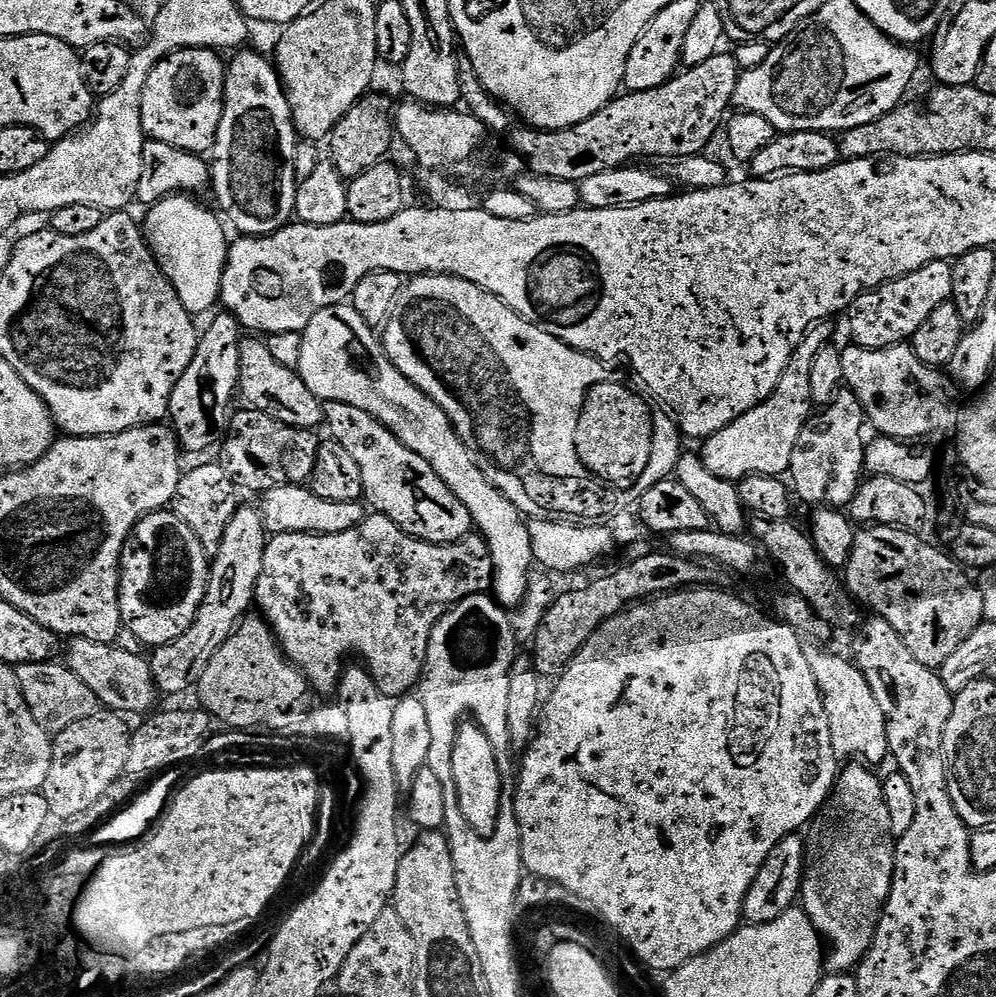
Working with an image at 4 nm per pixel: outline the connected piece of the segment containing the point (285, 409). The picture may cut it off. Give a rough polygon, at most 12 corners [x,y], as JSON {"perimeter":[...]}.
{"perimeter":[[265,341],[240,342],[248,408],[317,429],[323,403]]}

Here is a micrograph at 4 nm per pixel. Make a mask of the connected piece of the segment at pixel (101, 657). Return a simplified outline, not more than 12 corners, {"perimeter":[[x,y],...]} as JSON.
{"perimeter":[[81,636],[68,669],[105,709],[157,707],[152,665],[128,648]]}

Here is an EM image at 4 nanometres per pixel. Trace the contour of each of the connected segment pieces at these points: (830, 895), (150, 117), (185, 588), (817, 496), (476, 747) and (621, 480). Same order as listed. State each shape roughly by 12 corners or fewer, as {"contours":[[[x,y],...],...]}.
{"contours":[[[839,769],[811,821],[802,907],[848,974],[896,865],[881,777]],[[179,48],[142,90],[147,139],[211,153],[226,64]],[[171,510],[120,555],[120,618],[159,646],[186,634],[210,558]],[[847,390],[809,419],[790,476],[839,509],[864,472],[863,406]],[[475,721],[451,748],[457,806],[480,839],[497,835],[504,779]],[[601,380],[575,428],[579,460],[616,490],[650,460],[647,399]]]}

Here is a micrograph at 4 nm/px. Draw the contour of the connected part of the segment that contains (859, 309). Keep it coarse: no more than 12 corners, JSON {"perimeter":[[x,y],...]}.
{"perimeter":[[935,260],[862,293],[851,343],[911,341],[951,301],[952,264]]}

